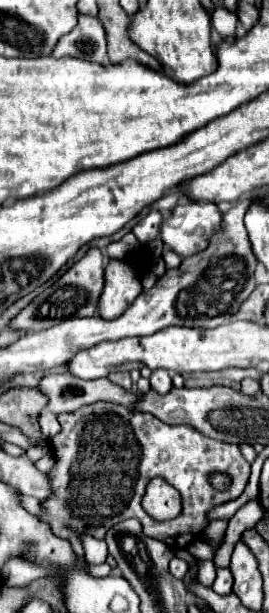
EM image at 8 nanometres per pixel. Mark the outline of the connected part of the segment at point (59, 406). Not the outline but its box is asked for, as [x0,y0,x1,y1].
[38,371,138,415]

